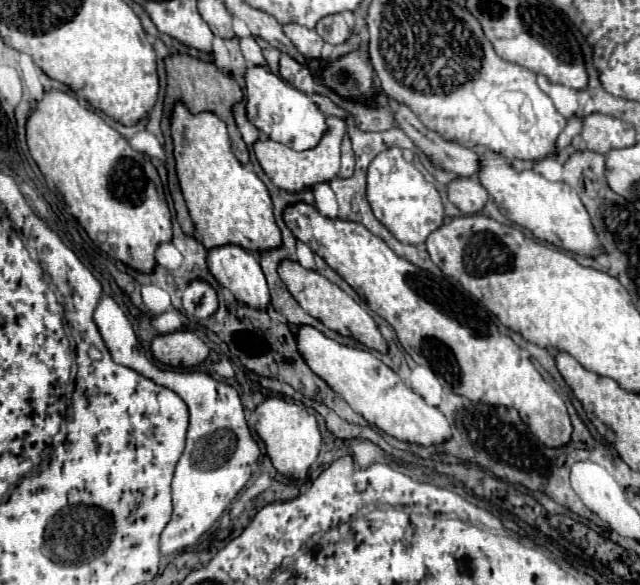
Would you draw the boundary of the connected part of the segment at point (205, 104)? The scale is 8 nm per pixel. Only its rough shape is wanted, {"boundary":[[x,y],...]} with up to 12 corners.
{"boundary":[[169,55],[165,105],[225,121],[235,157],[249,149],[233,119],[243,91],[215,63]]}

